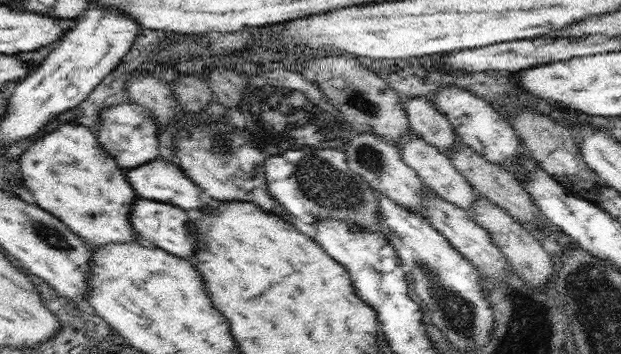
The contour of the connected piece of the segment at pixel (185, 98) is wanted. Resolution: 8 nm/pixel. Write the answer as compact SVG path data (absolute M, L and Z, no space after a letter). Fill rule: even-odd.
M180 76L176 84L171 84L179 105L187 112L205 110L215 97L207 80L198 80L194 76Z

